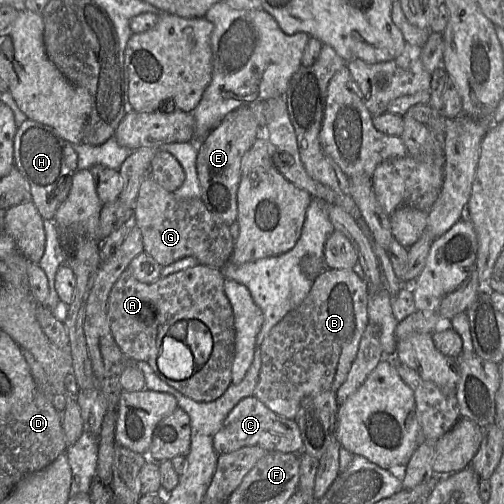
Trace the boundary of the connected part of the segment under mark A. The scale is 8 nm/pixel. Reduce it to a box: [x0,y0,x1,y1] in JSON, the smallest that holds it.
[107,265,235,402]

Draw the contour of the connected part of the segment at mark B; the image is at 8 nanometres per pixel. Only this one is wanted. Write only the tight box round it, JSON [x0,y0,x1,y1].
[254,269,369,419]

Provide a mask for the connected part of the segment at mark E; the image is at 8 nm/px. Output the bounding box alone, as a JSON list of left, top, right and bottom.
[196,106,261,226]

